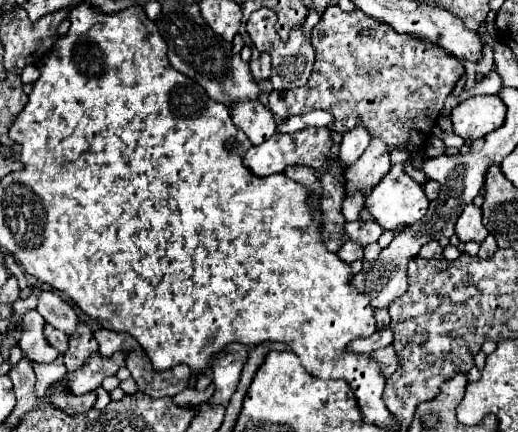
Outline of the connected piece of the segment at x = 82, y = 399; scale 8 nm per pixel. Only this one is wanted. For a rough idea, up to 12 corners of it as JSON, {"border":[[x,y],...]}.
{"border":[[64,385],[50,387],[44,401],[68,413],[88,413],[96,393],[74,395]]}

